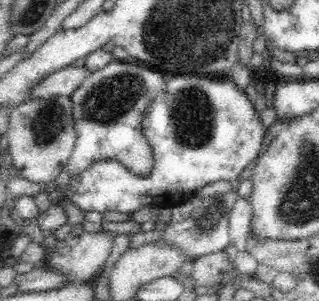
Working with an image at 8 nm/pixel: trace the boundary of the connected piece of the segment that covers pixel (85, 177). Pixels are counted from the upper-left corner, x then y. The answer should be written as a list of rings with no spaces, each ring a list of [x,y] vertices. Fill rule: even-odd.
[[[166,72],[165,83],[163,92],[159,93],[145,110],[141,126],[142,134],[151,146],[155,162],[150,174],[138,176],[114,158],[95,160],[82,173],[70,177],[68,181],[67,198],[80,210],[133,213],[148,204],[163,208],[171,207],[181,202],[184,194],[195,193],[198,188],[206,184],[217,180],[226,180],[226,182],[237,180],[244,168],[257,158],[264,138],[262,119],[256,113],[248,96],[238,89],[230,75],[214,77]]]

